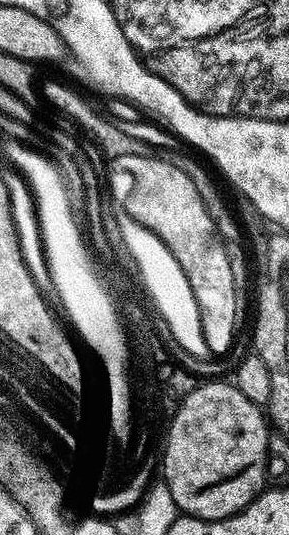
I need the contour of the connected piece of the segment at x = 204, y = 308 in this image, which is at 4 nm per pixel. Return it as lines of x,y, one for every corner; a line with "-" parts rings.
156,156
127,157
123,165
133,176
127,212
143,227
159,235
171,255
175,255
179,267
183,267
183,275
187,275
187,283
191,283
191,291
201,312
201,326
210,354
227,352
237,337
239,292
235,289
235,278
224,243
195,185
179,167
171,162
161,162

